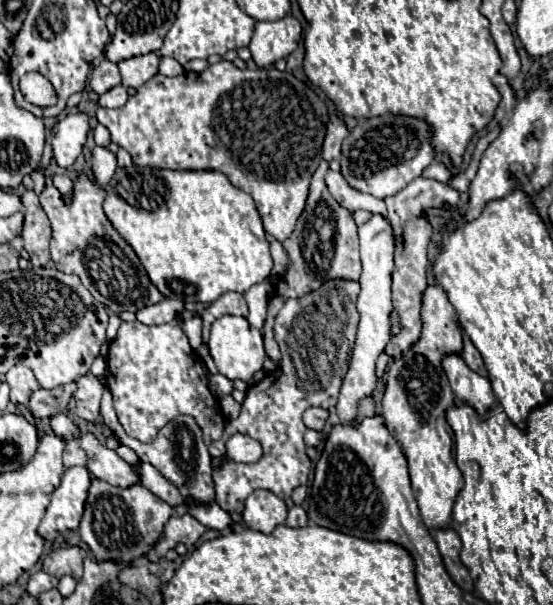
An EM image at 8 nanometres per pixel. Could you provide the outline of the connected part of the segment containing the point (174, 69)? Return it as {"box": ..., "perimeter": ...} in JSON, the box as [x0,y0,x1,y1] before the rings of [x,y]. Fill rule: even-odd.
{"box":[158,58,184,76],"perimeter":[[[162,58],[158,72],[164,74],[164,76],[178,76],[178,74],[184,72],[184,68],[174,58]]]}

